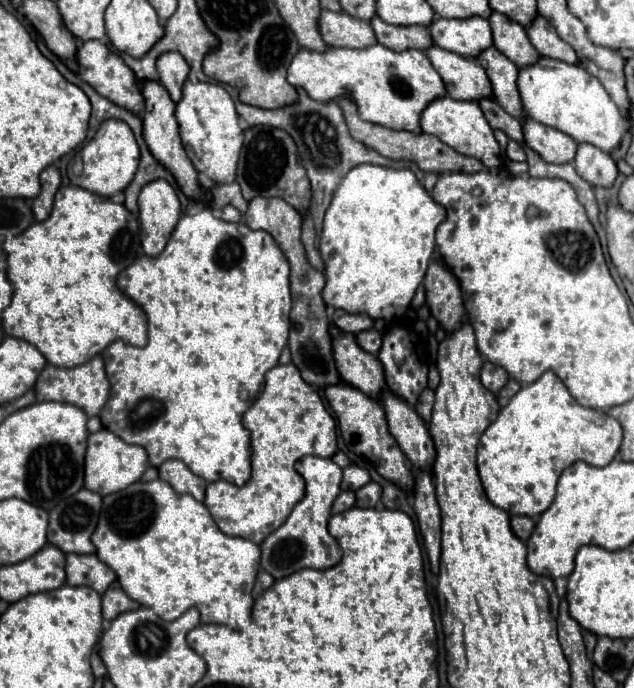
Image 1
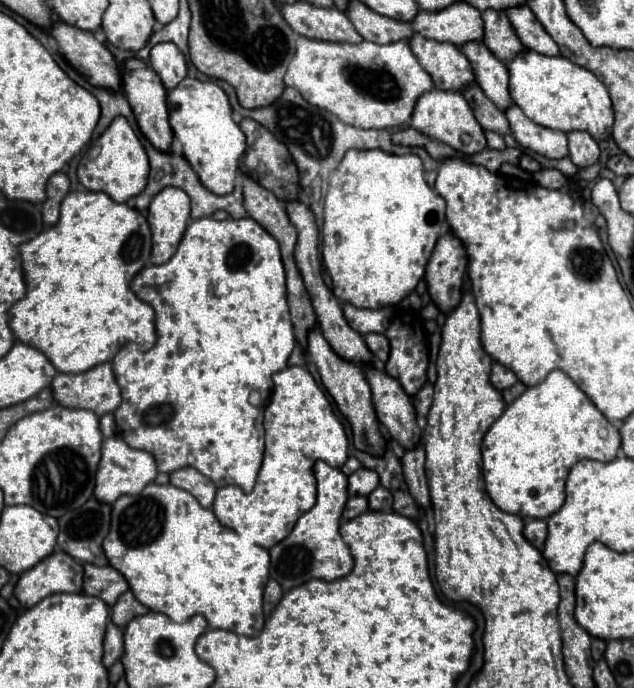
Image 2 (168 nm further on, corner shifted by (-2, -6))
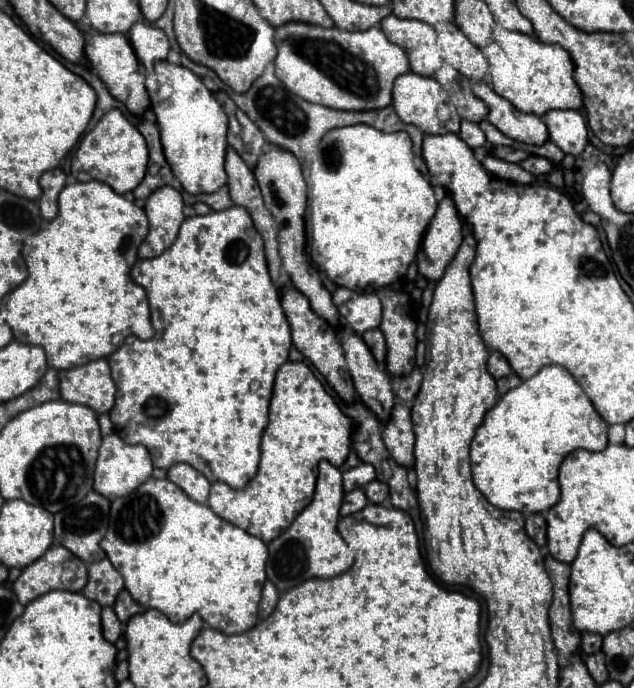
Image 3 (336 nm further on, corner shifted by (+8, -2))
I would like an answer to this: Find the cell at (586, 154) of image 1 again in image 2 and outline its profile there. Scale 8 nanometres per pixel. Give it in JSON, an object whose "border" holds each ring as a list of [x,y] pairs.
{"border":[[[573,130],[567,134],[569,138],[569,158],[577,168],[593,166],[599,160],[599,146],[591,134]]]}

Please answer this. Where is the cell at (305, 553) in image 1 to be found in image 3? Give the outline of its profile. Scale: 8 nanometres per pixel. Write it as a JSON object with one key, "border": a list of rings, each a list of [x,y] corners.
{"border":[[[327,460],[319,462],[319,476],[315,486],[315,496],[309,506],[297,514],[293,524],[269,542],[269,562],[267,562],[267,578],[277,586],[279,592],[295,588],[297,584],[309,578],[333,578],[353,564],[353,552],[347,548],[343,538],[337,532],[339,508],[343,500],[343,484],[339,468],[331,466]]]}

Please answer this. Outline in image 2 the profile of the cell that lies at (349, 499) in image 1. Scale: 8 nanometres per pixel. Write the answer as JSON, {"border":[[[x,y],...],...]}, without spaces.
{"border":[[[353,496],[353,498],[349,498],[349,502],[347,502],[347,506],[345,506],[343,520],[351,520],[351,518],[355,518],[355,516],[367,512],[367,510],[369,510],[367,498],[363,498],[363,496]]]}

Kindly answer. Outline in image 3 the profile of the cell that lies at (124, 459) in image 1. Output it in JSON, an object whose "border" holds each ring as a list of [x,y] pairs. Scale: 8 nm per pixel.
{"border":[[[109,434],[103,438],[103,444],[99,448],[95,476],[93,476],[93,480],[95,480],[93,490],[99,492],[101,496],[113,500],[113,498],[131,494],[141,482],[145,482],[151,476],[151,472],[153,472],[153,464],[151,464],[151,456],[145,446],[141,446],[141,444],[129,446],[117,434]]]}

